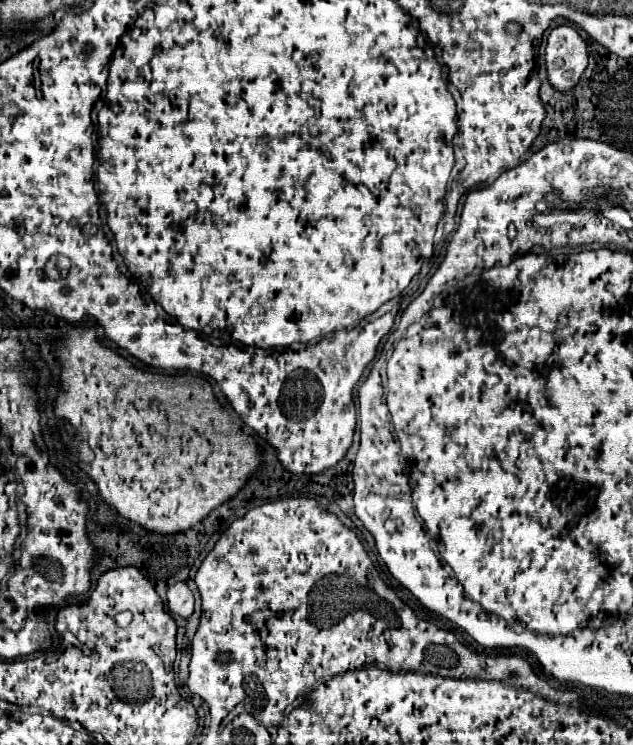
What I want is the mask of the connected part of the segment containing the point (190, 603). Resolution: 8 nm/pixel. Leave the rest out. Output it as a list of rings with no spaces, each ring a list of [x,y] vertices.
[[[176,583],[168,589],[168,609],[184,619],[194,613],[194,595],[186,583]]]

